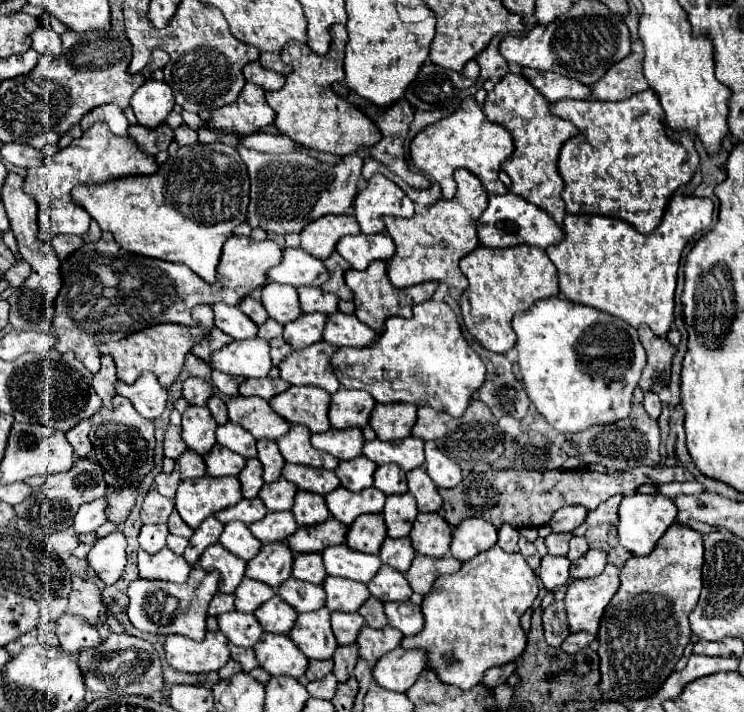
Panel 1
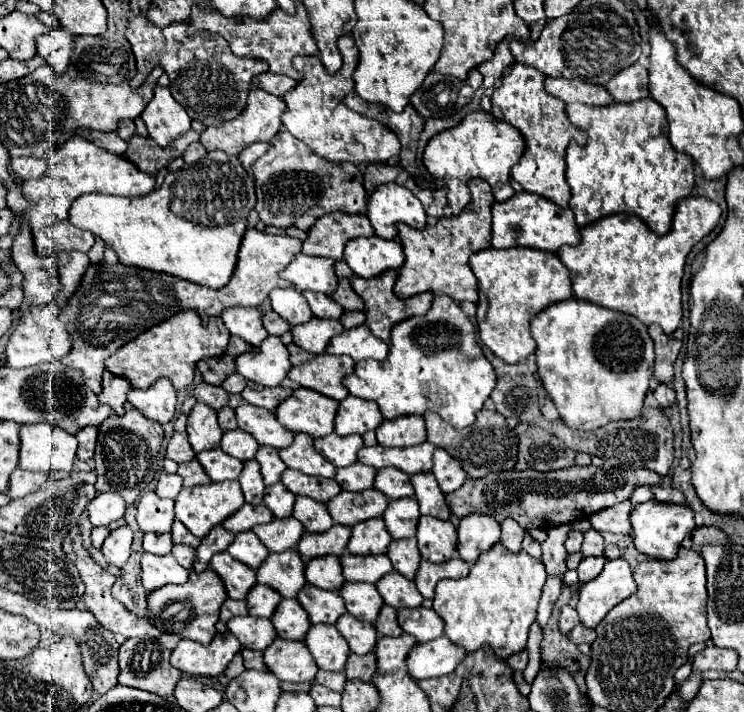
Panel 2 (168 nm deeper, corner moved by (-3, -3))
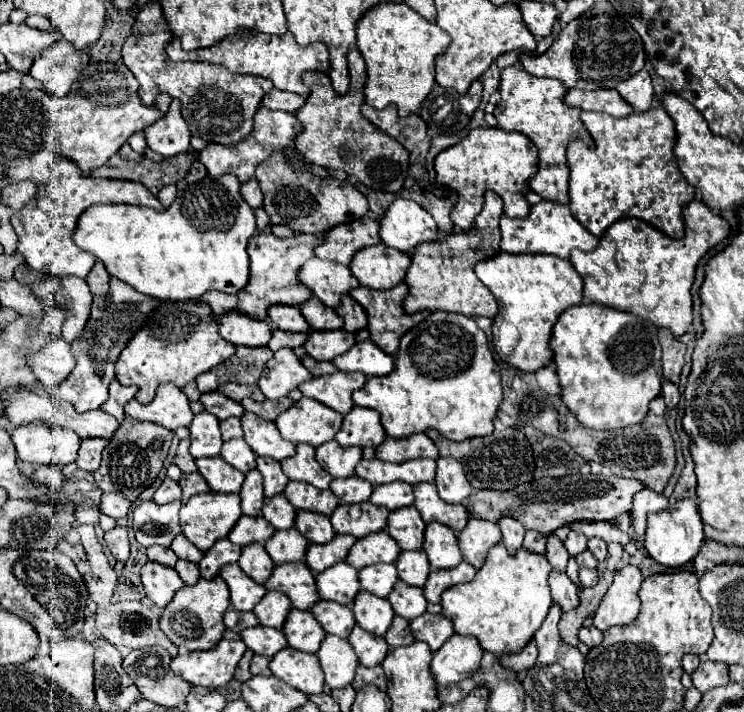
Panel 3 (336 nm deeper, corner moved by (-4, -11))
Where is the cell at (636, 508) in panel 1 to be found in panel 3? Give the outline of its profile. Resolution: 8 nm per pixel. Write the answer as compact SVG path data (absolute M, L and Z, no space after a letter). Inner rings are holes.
M677 500L667 510L647 516L645 550L649 552L649 556L655 562L659 562L663 566L679 568L679 566L691 562L697 556L703 540L705 540L705 536L703 536L701 516L699 516L697 504L693 500Z

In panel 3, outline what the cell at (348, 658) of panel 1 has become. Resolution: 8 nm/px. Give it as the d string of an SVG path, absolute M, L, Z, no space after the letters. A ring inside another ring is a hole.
M359 666L357 672L355 672L355 678L353 678L351 686L353 686L355 690L359 690L359 688L365 686L365 684L375 684L377 688L385 690L385 688L387 688L387 680L385 680L383 668L381 668L381 666L373 666L373 668Z

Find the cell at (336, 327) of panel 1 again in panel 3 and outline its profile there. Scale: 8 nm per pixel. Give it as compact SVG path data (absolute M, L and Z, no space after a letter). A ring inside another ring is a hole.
M371 340L355 342L343 356L337 356L333 364L343 372L359 370L365 376L385 376L393 370L393 356L387 356Z

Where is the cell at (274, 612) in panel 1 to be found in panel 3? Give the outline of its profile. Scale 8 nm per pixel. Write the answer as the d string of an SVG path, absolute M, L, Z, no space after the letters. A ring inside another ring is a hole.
M291 608L289 616L283 624L283 634L291 648L297 648L303 652L317 652L321 640L325 638L323 628L317 624L317 620L311 616L311 612L297 610L297 608Z

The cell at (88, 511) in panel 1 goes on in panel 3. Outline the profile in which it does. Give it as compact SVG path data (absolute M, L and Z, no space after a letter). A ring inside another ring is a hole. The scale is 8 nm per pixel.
M111 492L111 494L103 494L103 500L101 500L101 512L105 516L111 516L111 518L125 518L127 512L129 512L129 506L131 502L125 500L119 492Z

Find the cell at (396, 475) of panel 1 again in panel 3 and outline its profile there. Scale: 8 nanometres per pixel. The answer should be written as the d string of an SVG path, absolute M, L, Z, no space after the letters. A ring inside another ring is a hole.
M403 482L395 484L379 484L379 488L373 488L373 494L369 498L373 504L385 506L389 510L405 508L413 504L413 486L407 486Z

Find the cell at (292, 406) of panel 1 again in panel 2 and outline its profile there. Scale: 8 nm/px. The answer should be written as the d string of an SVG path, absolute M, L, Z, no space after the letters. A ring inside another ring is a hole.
M298 388L276 408L276 418L294 434L306 432L312 438L322 438L334 432L336 410L336 400L310 388Z

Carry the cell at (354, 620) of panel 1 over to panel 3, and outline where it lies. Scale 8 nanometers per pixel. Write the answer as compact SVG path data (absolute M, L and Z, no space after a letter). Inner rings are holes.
M355 626L351 630L351 636L347 638L349 644L353 646L357 658L359 658L359 664L363 666L377 666L383 662L383 658L387 656L389 652L389 646L385 642L385 638L381 636L375 636L359 626Z

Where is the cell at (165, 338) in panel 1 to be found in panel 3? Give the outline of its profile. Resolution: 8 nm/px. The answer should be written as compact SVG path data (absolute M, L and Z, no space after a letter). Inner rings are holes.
M167 302L167 306L155 310L155 320L133 336L115 364L115 378L121 384L139 386L135 396L139 402L151 402L157 386L163 382L173 382L177 388L183 388L201 372L215 368L235 352L235 346L219 336L207 304Z

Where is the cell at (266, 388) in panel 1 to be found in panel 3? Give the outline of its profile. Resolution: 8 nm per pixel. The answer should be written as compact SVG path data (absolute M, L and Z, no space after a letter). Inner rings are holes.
M245 398L241 404L243 404L243 408L245 408L247 412L253 412L253 414L257 414L257 416L261 416L261 418L267 418L267 420L275 420L279 412L287 410L287 408L293 404L293 400L291 400L291 398L279 398L279 400L255 402L253 398Z

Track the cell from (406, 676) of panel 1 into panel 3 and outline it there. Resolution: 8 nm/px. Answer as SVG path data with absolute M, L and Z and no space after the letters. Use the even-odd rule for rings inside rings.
M453 634L431 660L431 674L437 686L451 686L471 678L479 670L483 650L477 640Z

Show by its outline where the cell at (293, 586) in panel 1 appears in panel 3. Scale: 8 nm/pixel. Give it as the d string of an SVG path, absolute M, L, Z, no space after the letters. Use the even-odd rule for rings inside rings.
M319 600L311 608L311 614L327 634L335 634L339 638L347 638L351 628L355 626L351 608L343 604L331 604L329 600Z

